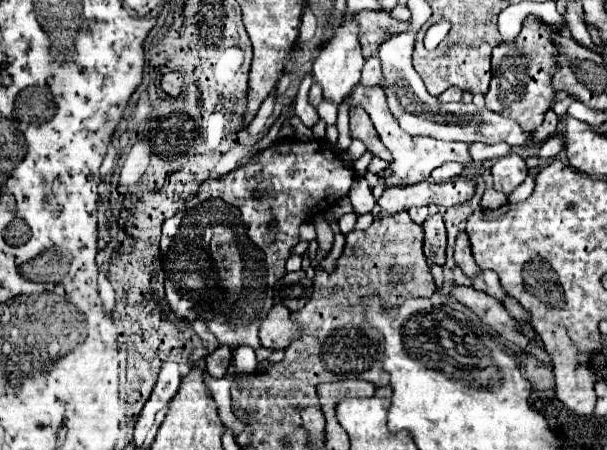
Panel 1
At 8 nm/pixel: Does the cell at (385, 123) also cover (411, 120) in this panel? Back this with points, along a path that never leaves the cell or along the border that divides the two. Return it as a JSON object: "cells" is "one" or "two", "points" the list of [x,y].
{"cells":"two","points":[[384,86],[388,107],[404,131],[407,131],[410,135],[423,135],[440,141],[468,144]]}

